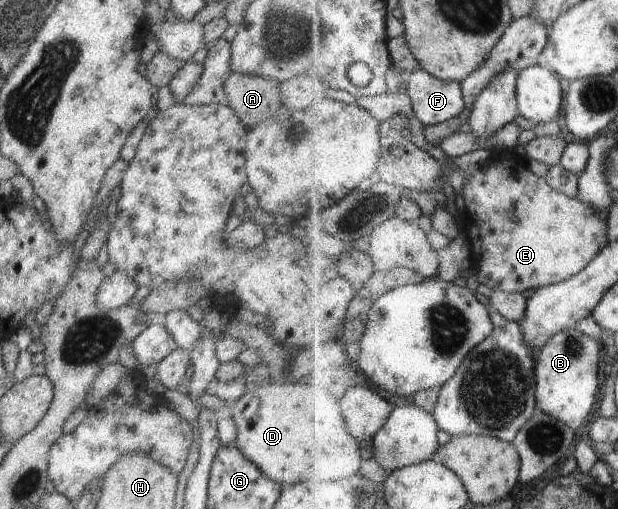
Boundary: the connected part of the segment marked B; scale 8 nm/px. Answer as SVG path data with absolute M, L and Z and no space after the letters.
M578 327L566 329L558 335L554 335L550 343L541 349L537 354L537 402L538 409L568 423L570 427L580 429L584 421L590 417L594 411L594 405L598 401L600 393L600 361L602 361L602 349L600 349L600 340L594 340L590 335L582 333Z

